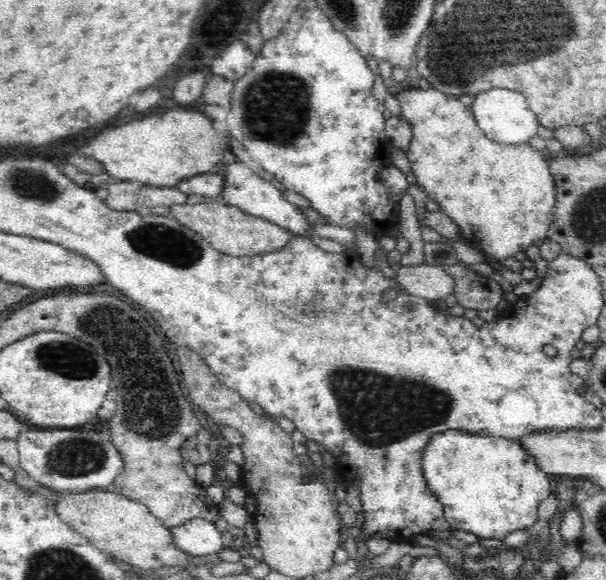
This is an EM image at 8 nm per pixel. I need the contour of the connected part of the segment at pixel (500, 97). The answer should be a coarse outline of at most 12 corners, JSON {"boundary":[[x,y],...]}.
{"boundary":[[496,88],[471,107],[486,138],[505,147],[537,136],[527,99]]}

